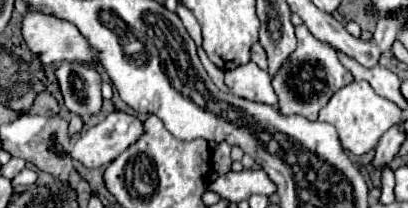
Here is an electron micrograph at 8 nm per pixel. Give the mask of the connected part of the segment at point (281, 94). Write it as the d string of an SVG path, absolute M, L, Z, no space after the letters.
M305 24L297 26L295 34L297 34L297 50L291 52L291 56L281 64L279 72L271 80L275 94L279 98L277 108L279 112L283 112L283 116L299 114L305 116L307 120L317 120L319 110L329 102L329 98L339 88L353 82L353 76L351 72L347 72L347 68L343 68L337 52L331 46L313 38L313 34L307 30Z

